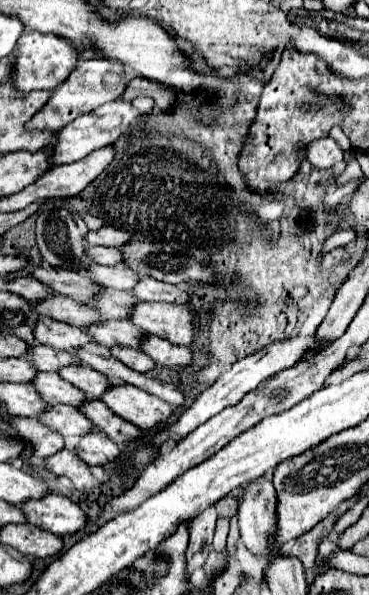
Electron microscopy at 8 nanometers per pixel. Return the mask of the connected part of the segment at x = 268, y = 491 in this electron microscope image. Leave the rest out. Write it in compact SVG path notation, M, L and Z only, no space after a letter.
M271 479L249 483L239 499L239 529L245 547L257 557L269 557L267 533L275 523L275 489Z

